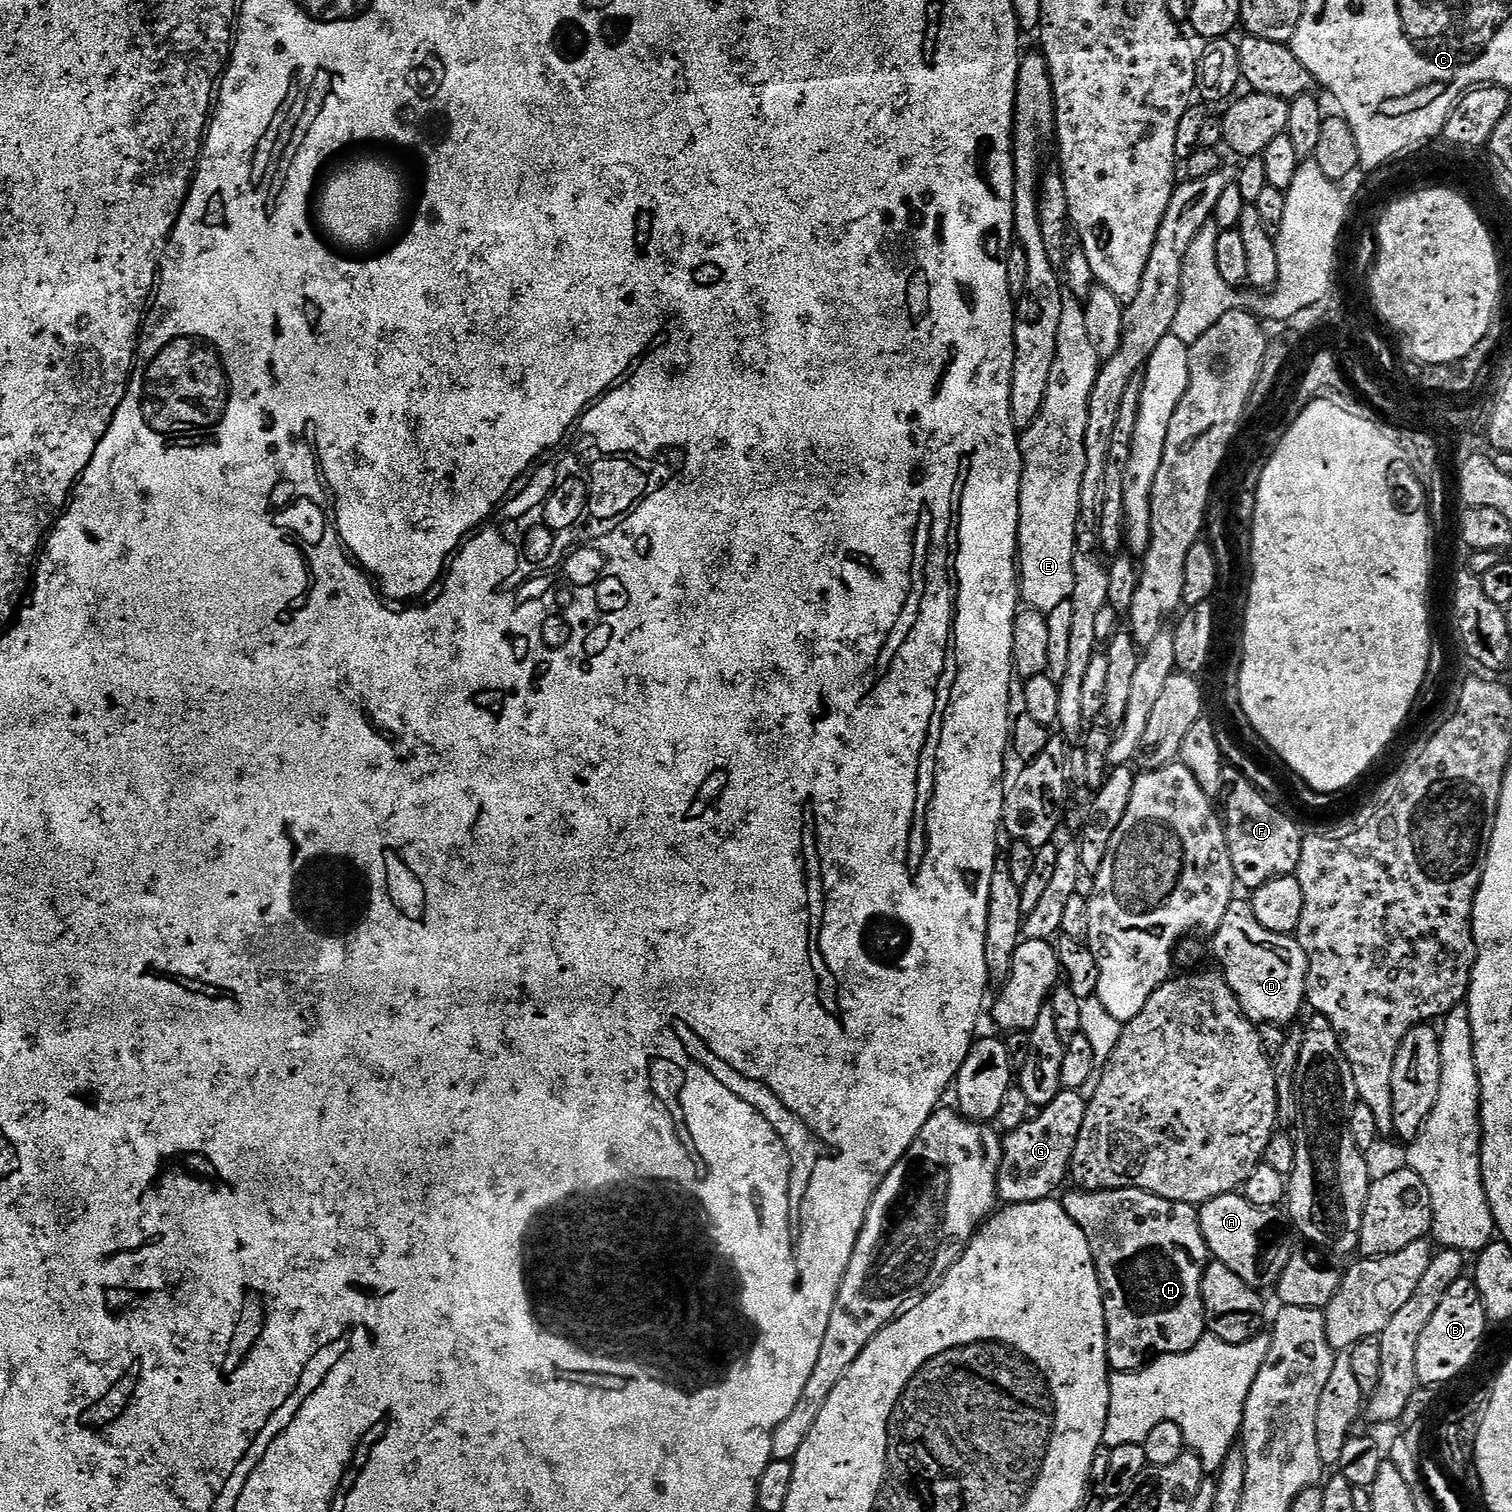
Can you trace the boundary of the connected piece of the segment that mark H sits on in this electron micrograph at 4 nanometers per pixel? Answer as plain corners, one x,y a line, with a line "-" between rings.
1141,1188
1071,1191
1062,1196
1062,1203
1066,1214
1070,1214
1082,1234
1086,1234
1086,1242
1090,1242
1090,1254
1104,1295
1109,1369
1112,1372
1136,1372
1153,1354
1191,1350
1206,1335
1202,1278
1210,1263
1210,1253
1202,1234
1199,1211
1186,1202
1174,1202

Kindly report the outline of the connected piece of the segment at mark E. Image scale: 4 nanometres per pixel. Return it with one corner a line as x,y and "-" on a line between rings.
1071,294
1062,298
1062,322
1058,326
1058,350
1054,370
1050,370
1050,386
1042,402
1038,418
1020,436
1020,453
1024,459
1020,483
1020,538
1018,541
1018,596
1027,607
1049,613
1054,606
1071,600
1074,590
1074,546
1076,523
1080,517
1080,495
1086,470
1086,422
1088,399
1100,373
1102,359
1091,345
1086,332
1084,305

